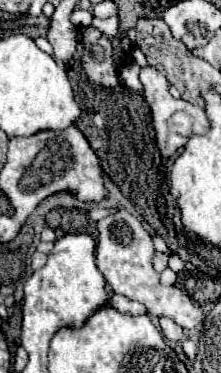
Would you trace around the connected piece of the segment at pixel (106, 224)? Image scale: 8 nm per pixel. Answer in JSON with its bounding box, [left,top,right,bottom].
[95,206,203,330]

